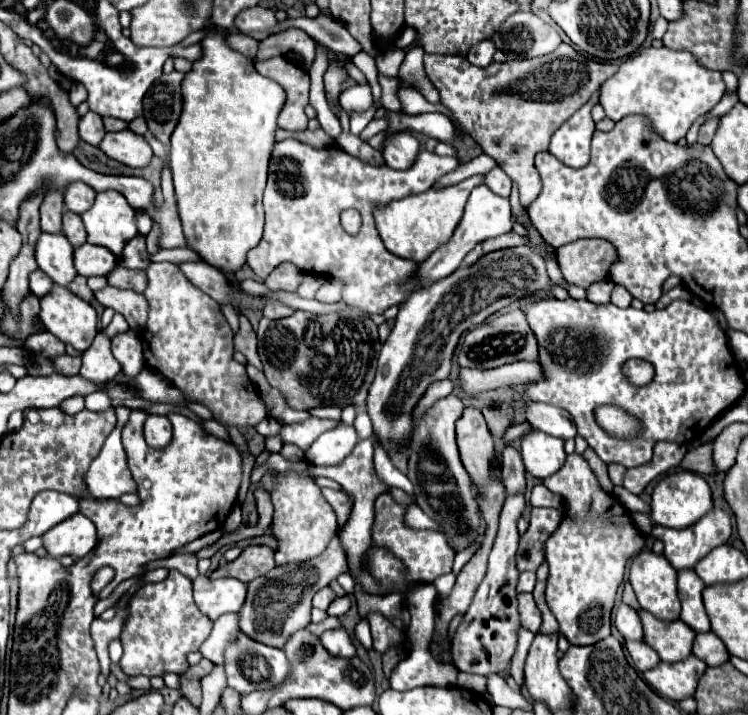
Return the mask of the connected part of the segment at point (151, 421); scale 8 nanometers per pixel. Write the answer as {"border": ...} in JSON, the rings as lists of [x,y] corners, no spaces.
{"border":[[[150,415],[144,423],[144,437],[152,449],[164,449],[172,441],[172,425],[164,415]]]}

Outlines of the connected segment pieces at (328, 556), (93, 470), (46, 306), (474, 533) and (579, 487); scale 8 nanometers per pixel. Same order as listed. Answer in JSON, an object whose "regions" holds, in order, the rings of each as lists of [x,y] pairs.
{"regions":[[[[338,537],[332,539],[332,543],[326,547],[324,553],[320,553],[316,559],[310,559],[300,565],[288,565],[288,567],[274,567],[266,575],[254,579],[248,583],[248,597],[244,607],[240,609],[240,629],[246,637],[264,643],[268,647],[284,649],[286,641],[302,627],[310,623],[310,607],[312,607],[312,595],[326,587],[332,579],[336,579],[340,573],[348,571],[344,549],[340,547]]],[[[118,405],[114,411],[116,427],[108,435],[100,455],[92,461],[86,475],[86,487],[92,499],[118,499],[124,493],[136,493],[136,483],[126,465],[126,451],[120,439],[122,427],[130,417],[130,407]]],[[[54,285],[48,297],[40,299],[40,319],[62,343],[78,351],[86,351],[98,333],[96,309],[66,287]]],[[[456,393],[436,401],[420,419],[416,439],[412,439],[412,455],[408,455],[408,479],[414,485],[416,503],[448,535],[456,553],[474,545],[480,529],[480,511],[470,489],[472,481],[462,467],[454,437],[454,423],[462,409],[464,403]]],[[[578,453],[568,455],[564,467],[554,475],[544,479],[544,485],[564,501],[564,517],[558,529],[546,539],[544,559],[548,563],[548,579],[546,579],[546,603],[560,623],[560,631],[572,645],[592,645],[610,635],[610,611],[616,599],[616,591],[624,581],[626,563],[630,557],[640,553],[646,547],[646,537],[634,525],[630,513],[624,505],[608,491],[604,491],[588,467],[586,459]]]]}

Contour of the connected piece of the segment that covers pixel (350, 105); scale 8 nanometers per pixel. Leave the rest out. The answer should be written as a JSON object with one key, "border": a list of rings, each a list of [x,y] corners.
{"border":[[[354,85],[340,95],[340,105],[346,113],[364,113],[372,107],[370,85]]]}

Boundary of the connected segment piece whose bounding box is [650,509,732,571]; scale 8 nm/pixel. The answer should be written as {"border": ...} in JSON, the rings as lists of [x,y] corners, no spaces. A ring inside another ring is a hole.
{"border":[[[712,509],[706,519],[700,519],[698,523],[694,523],[692,527],[686,527],[686,529],[666,529],[666,527],[652,527],[652,533],[650,533],[654,539],[660,539],[664,543],[664,557],[672,563],[672,567],[676,571],[682,571],[682,569],[694,569],[696,563],[700,559],[704,559],[712,549],[724,545],[730,535],[732,535],[732,525],[730,525],[730,517],[728,513],[720,511],[720,509]]]}

